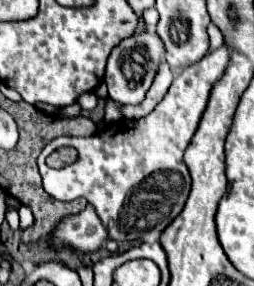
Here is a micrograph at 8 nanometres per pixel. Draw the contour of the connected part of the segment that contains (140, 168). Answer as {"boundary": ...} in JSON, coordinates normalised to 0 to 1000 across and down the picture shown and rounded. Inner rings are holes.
{"boundary":[[[882,147],[787,217],[724,238],[685,273],[638,357],[583,406],[512,427],[512,441],[504,420],[417,434],[409,455],[362,483],[236,476],[189,497],[150,545],[173,664],[220,699],[339,692],[386,734],[378,748],[425,804],[425,825],[465,853],[622,839],[646,797],[669,790],[732,713],[748,608],[717,538],[780,448],[795,392],[811,385],[827,315],[898,238],[898,217],[906,182]],[[236,510],[299,517],[307,552],[299,566],[220,594],[181,573],[181,552]]]}

